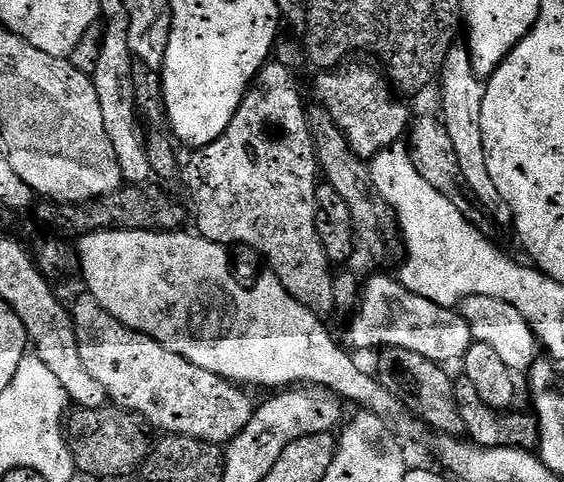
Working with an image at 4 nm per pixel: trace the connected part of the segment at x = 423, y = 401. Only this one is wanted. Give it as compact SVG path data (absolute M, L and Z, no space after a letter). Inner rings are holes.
M388 348L380 356L383 357L379 360L378 375L403 401L407 411L416 420L422 420L428 429L436 428L434 431L444 436L459 438L464 435L461 410L457 406L455 380L447 373L448 369L444 365L436 364L435 361L404 348Z

